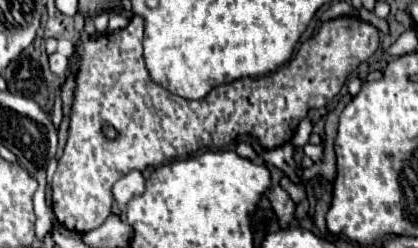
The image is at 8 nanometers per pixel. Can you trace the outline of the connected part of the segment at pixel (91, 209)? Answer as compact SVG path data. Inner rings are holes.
M134 16L130 20L130 24L122 30L116 30L116 32L110 32L110 34L104 34L104 36L98 36L98 38L84 38L82 40L82 50L80 50L80 68L76 72L76 88L74 88L74 100L72 100L72 108L70 108L70 126L68 126L68 140L66 140L66 148L64 148L64 154L62 158L58 160L58 170L52 178L52 210L54 210L54 216L56 220L66 228L66 230L72 230L72 232L88 232L88 230L94 230L96 226L100 226L108 216L110 216L110 188L116 180L120 180L124 174L128 174L130 170L144 170L148 166L160 166L162 162L166 160L172 160L172 158L186 158L190 154L196 154L200 150L206 150L206 148L226 148L228 144L232 144L234 140L238 140L240 136L254 136L262 148L270 150L270 148L278 148L286 142L292 140L298 124L308 116L308 110L310 108L324 108L342 88L342 84L346 82L348 74L362 62L366 62L376 50L378 50L378 30L368 24L368 22L362 22L358 18L350 18L350 16L344 16L344 18L336 18L336 20L330 20L330 22L324 22L320 26L320 30L316 32L316 36L308 38L306 42L302 42L300 50L296 52L296 56L286 62L282 68L278 68L278 72L274 74L268 74L268 76L262 76L262 78L242 78L242 80L236 80L232 84L222 84L222 86L216 86L212 92L208 92L206 98L202 100L184 100L172 92L168 92L166 88L162 88L160 84L152 82L148 72L146 72L146 66L144 66L144 58L142 58L142 20L138 16ZM104 124L110 124L118 136L114 140L108 140L102 132L102 126Z

